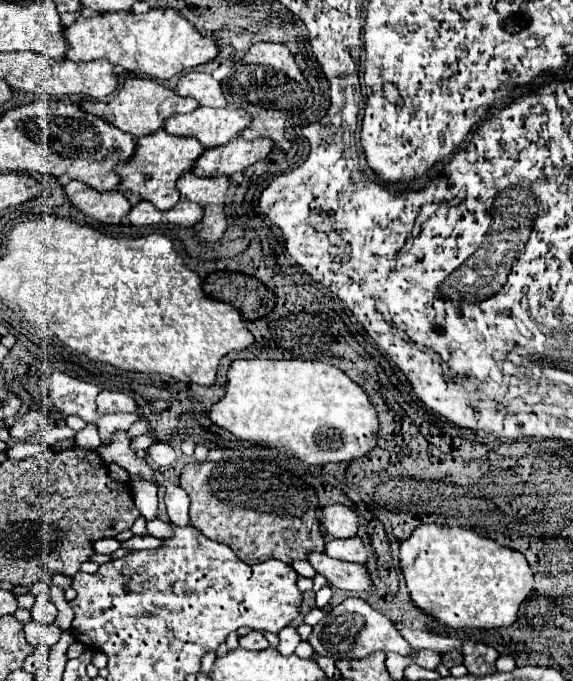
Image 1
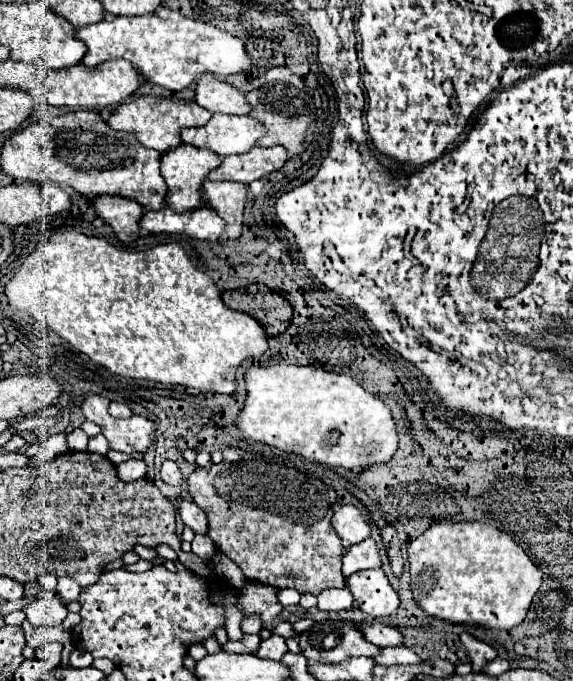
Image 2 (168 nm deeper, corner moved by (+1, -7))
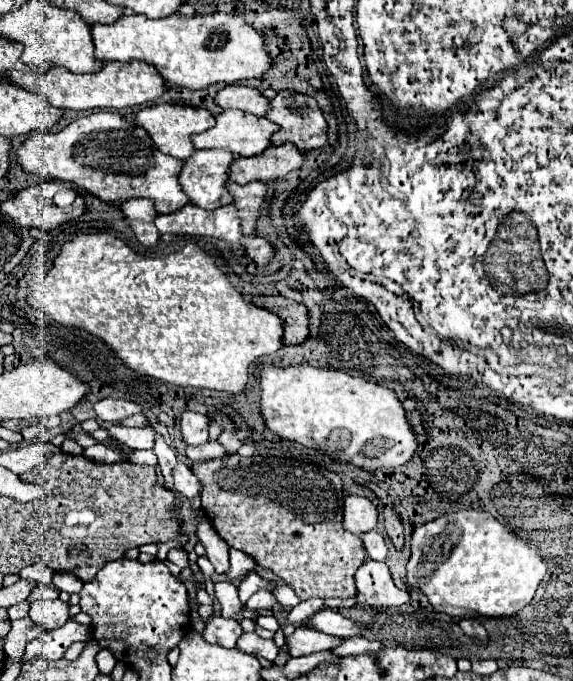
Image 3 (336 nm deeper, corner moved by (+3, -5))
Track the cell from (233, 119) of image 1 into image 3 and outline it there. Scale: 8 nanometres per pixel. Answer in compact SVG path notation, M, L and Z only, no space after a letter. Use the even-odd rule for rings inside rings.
M225 109L217 115L217 125L193 137L197 149L225 147L237 157L255 157L271 147L271 135L279 125L265 117L255 117L239 109Z

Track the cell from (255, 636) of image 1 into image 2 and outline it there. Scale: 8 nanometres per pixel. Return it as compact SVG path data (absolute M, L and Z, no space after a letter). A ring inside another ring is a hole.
M245 635L241 641L227 641L223 649L227 653L255 653L259 643L261 643L259 635Z

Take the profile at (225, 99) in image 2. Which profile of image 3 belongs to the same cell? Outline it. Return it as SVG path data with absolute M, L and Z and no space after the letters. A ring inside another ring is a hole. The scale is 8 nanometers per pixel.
M227 85L223 87L217 97L215 103L221 109L241 109L259 117L265 117L269 111L269 99L263 97L263 93L255 87L247 87L247 85Z

